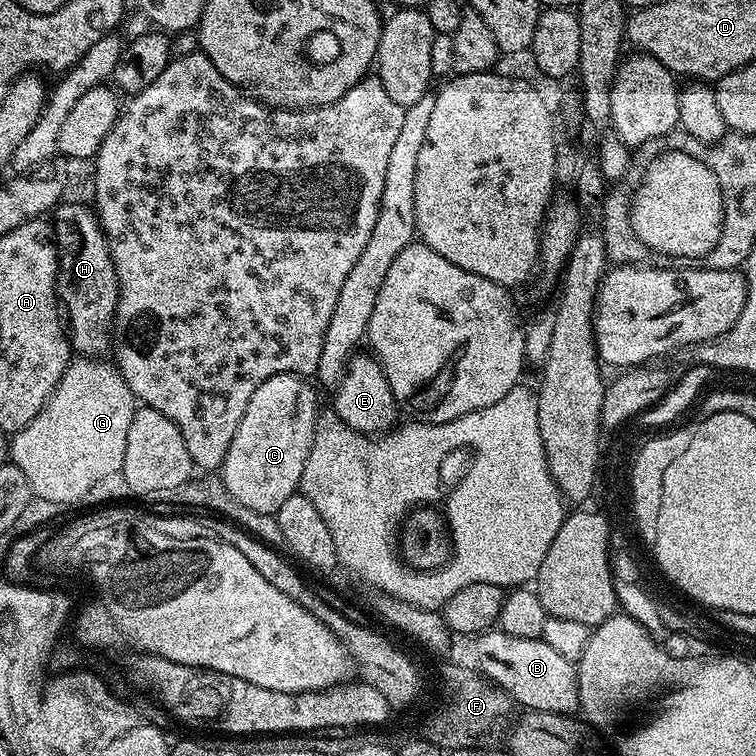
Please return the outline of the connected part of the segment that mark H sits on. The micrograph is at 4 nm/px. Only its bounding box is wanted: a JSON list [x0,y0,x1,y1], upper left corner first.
[54,202,116,358]

